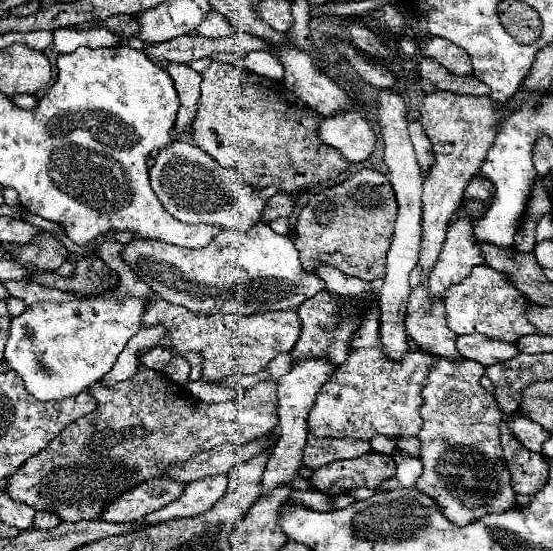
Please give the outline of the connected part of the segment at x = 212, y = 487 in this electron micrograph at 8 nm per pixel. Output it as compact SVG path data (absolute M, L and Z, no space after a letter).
M218 474L218 476L206 476L202 480L194 480L184 488L182 498L178 498L176 502L168 504L166 508L160 508L156 512L146 514L140 522L140 526L148 524L146 520L166 520L166 518L192 518L198 514L204 514L206 510L210 510L218 498L224 496L226 492L226 484L228 478L226 474Z

